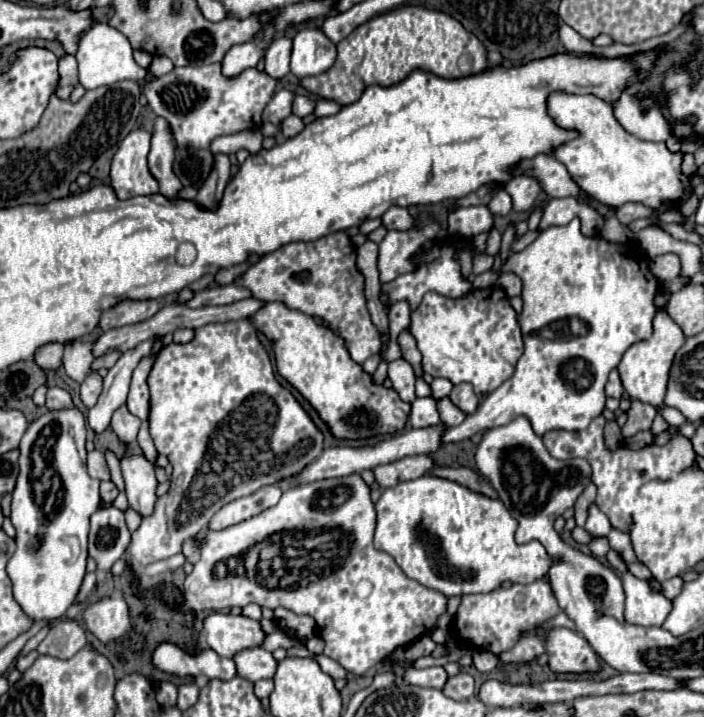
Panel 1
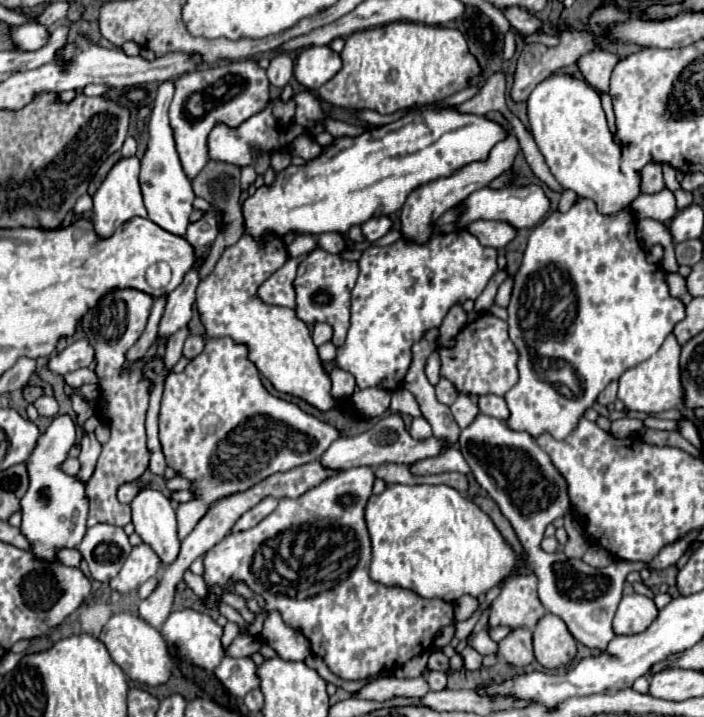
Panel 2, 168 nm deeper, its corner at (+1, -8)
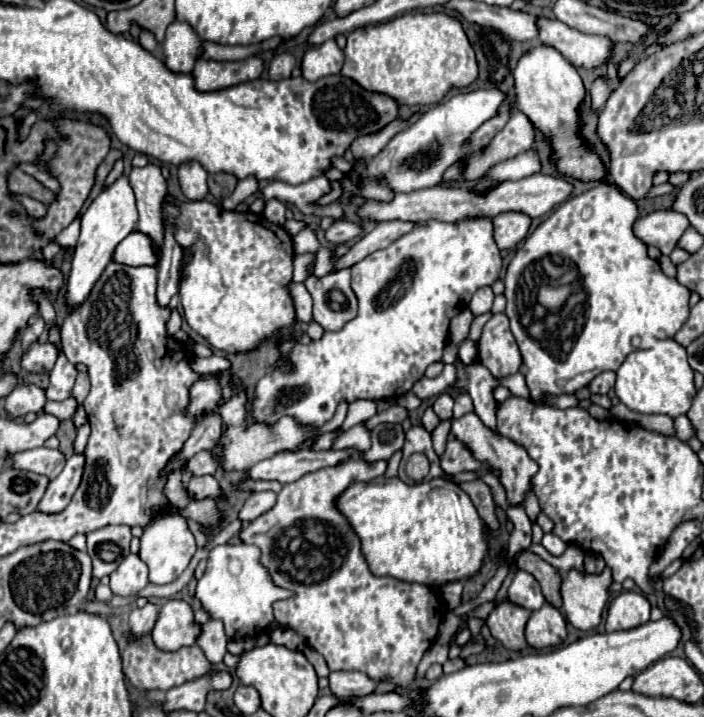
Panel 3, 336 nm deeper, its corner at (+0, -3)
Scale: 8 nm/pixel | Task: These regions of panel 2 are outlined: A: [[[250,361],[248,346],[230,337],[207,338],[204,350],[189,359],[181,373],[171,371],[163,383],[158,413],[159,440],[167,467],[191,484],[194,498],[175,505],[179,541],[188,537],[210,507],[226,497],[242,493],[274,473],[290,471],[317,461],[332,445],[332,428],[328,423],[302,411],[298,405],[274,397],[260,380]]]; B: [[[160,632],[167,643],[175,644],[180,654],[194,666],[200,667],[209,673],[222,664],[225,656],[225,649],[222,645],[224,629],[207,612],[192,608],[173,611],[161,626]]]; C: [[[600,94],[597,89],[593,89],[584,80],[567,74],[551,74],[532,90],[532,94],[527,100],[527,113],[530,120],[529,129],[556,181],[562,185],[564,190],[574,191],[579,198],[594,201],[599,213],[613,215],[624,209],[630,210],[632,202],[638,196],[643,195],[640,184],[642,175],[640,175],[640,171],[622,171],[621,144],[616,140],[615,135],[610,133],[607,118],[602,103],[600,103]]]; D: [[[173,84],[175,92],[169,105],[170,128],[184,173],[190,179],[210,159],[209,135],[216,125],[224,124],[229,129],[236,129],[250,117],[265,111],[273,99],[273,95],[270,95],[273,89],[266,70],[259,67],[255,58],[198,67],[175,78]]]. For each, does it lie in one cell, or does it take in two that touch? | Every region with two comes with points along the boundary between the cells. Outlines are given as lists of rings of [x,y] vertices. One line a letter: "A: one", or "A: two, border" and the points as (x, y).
A: one
B: one
C: one
D: one

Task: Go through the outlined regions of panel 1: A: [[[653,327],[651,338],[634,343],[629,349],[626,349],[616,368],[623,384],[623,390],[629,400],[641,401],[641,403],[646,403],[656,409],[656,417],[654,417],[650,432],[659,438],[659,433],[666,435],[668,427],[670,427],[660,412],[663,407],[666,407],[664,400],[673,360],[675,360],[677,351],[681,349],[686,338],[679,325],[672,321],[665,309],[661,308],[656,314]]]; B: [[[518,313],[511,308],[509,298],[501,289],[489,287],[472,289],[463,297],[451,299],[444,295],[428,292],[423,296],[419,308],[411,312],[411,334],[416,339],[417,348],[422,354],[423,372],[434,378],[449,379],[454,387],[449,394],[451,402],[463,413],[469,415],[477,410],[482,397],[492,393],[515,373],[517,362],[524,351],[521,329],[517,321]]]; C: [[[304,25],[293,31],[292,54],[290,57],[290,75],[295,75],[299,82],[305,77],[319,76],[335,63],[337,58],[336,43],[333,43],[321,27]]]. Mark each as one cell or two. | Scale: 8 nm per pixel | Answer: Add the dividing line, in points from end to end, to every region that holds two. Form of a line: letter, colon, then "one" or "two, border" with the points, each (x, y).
A: one
B: two, border (454, 385), (465, 381), (481, 397)
C: one

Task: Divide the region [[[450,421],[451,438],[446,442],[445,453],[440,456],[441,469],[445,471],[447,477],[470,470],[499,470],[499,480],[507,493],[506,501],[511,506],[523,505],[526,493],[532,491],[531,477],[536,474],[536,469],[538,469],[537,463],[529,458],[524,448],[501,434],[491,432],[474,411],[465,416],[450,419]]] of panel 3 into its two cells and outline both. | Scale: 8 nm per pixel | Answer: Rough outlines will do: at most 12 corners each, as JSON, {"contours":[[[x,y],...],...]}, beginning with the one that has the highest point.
{"contours":[[[474,411],[451,421],[485,469],[499,470],[506,501],[523,505],[537,463],[491,432]],[[449,438],[440,456],[447,477],[485,469],[470,448]]]}

